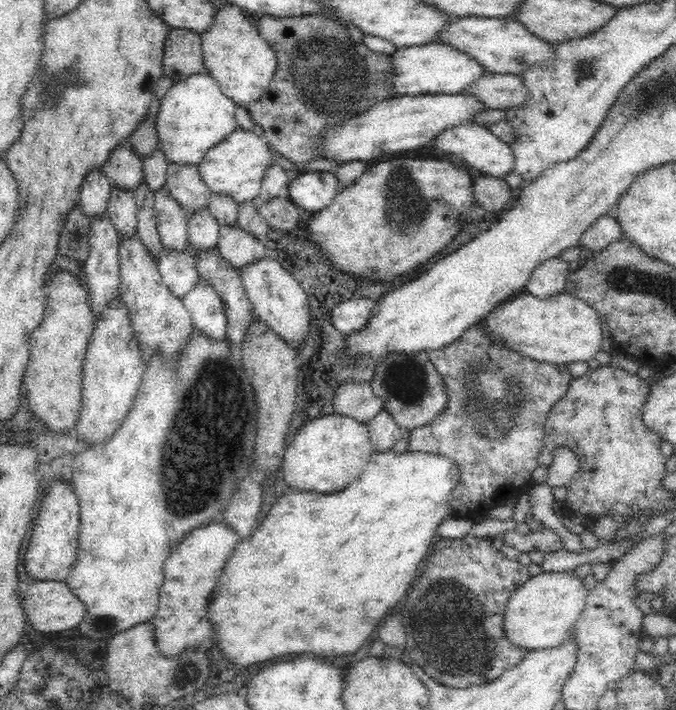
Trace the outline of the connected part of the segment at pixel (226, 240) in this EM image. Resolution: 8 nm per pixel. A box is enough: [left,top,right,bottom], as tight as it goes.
[217,224,266,271]

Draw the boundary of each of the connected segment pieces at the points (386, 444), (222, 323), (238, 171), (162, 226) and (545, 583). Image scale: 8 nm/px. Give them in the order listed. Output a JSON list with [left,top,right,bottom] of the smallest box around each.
[[365,408,404,452],[183,276,226,342],[197,126,276,202],[153,186,190,252],[503,571,588,651]]

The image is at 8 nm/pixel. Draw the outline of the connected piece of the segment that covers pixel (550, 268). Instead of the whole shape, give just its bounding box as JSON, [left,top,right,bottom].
[525,257,573,299]

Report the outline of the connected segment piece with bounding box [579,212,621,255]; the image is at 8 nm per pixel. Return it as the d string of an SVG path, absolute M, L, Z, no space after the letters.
M611 212L596 219L594 224L590 224L588 230L580 237L579 244L587 248L588 255L590 255L595 251L606 248L608 244L620 240L620 238L620 225Z

